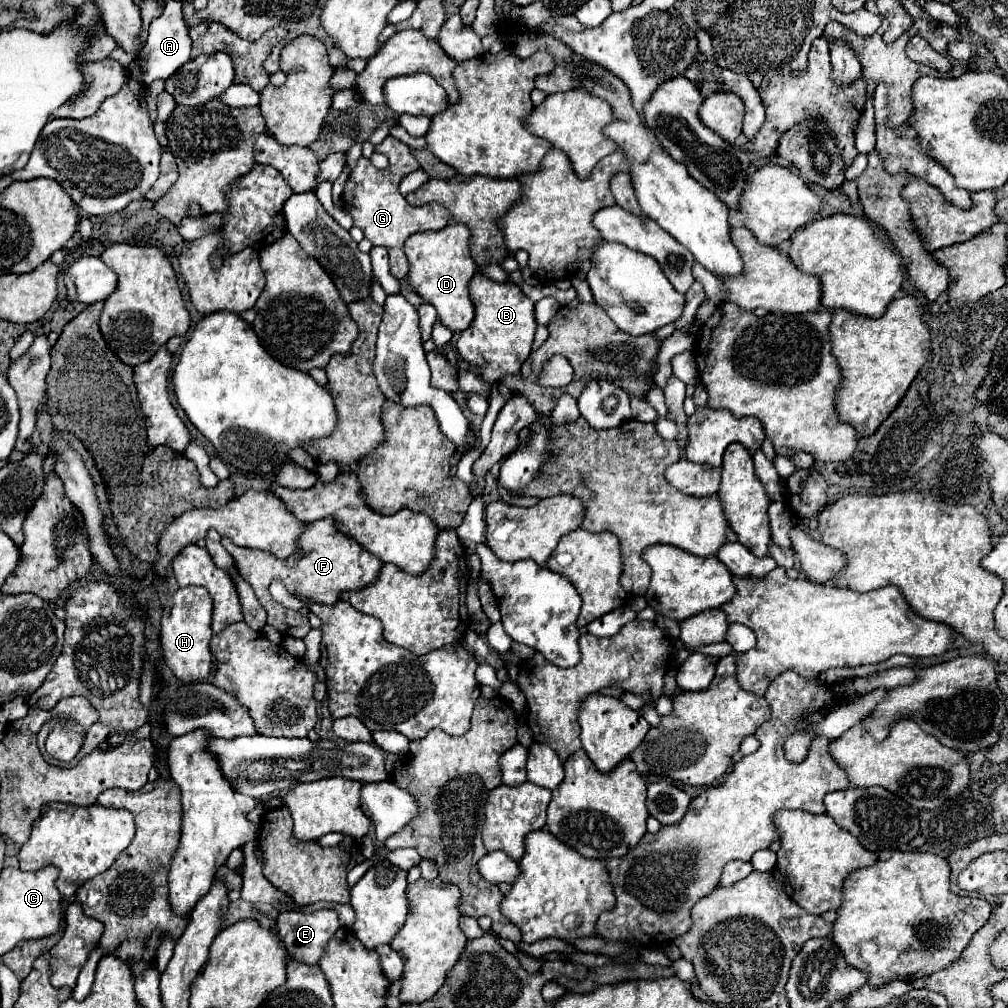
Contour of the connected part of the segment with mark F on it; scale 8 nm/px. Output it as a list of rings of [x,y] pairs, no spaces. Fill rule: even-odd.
[[[320,519],[320,521],[304,525],[302,537],[298,539],[298,551],[300,551],[298,559],[278,559],[272,553],[236,547],[236,545],[232,545],[230,539],[222,539],[222,545],[234,557],[238,573],[252,585],[258,601],[266,609],[268,625],[276,627],[282,635],[290,635],[290,637],[304,637],[310,631],[308,609],[302,607],[302,609],[294,611],[294,609],[286,609],[280,603],[276,603],[272,599],[272,595],[268,593],[268,587],[274,579],[280,579],[292,595],[302,597],[310,603],[327,605],[336,603],[340,599],[342,591],[362,589],[362,587],[366,587],[378,579],[376,577],[376,559],[378,557],[364,551],[354,539],[342,535],[336,529],[334,521],[330,521],[330,519]]]

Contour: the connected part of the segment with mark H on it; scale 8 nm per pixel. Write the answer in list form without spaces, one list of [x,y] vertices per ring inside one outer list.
[[[182,587],[166,601],[162,609],[160,623],[160,649],[164,663],[180,681],[202,681],[212,671],[212,653],[210,653],[210,629],[212,619],[212,599],[204,587]]]

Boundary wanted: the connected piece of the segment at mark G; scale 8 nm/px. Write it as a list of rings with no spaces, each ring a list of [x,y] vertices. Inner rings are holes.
[[[386,137],[380,145],[374,147],[374,153],[382,153],[388,157],[390,165],[386,169],[376,169],[368,157],[360,157],[356,165],[350,171],[350,177],[344,185],[342,193],[342,207],[350,213],[354,219],[354,225],[360,227],[366,235],[366,239],[376,247],[386,247],[390,255],[390,273],[396,279],[404,279],[408,275],[408,259],[404,257],[404,241],[420,231],[430,229],[444,229],[450,221],[450,213],[442,205],[422,205],[414,207],[410,205],[404,195],[398,191],[398,185],[406,173],[412,173],[420,169],[418,161],[414,159],[408,145],[394,137]]]

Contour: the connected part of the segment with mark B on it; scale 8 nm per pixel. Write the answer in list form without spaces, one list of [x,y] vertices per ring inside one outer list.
[[[476,273],[470,281],[470,299],[474,303],[474,319],[470,327],[460,333],[460,355],[490,385],[498,383],[504,375],[520,373],[522,363],[532,351],[532,341],[536,333],[534,301],[526,297],[516,283],[498,283],[482,273]]]

